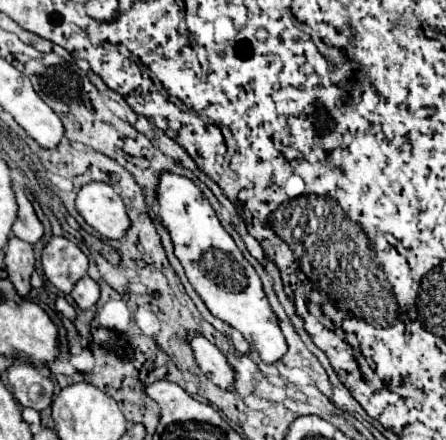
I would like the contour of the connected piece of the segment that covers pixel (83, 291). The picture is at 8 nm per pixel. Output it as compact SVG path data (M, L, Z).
M84 275L70 291L70 297L80 309L92 309L100 297L100 287L96 281L92 281L88 275Z

